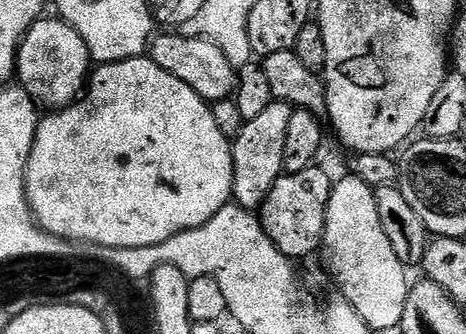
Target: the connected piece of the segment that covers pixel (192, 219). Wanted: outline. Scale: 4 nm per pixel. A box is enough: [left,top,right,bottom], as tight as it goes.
[26,56,235,249]

